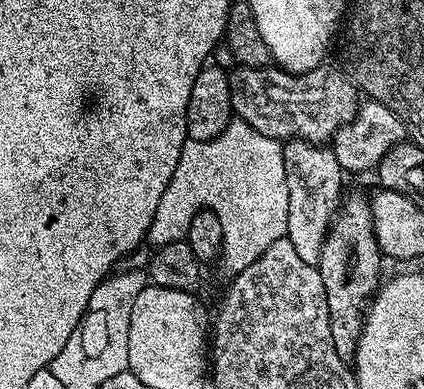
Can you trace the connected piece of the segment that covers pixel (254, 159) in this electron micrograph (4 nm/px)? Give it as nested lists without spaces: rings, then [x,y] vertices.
[[[230,119],[229,125],[210,140],[186,139],[179,166],[159,198],[159,207],[149,227],[148,243],[160,246],[188,237],[191,218],[202,208],[213,208],[225,192],[225,246],[223,261],[230,273],[243,271],[271,242],[286,239],[287,178],[283,174],[283,144],[252,129],[247,122]]]

